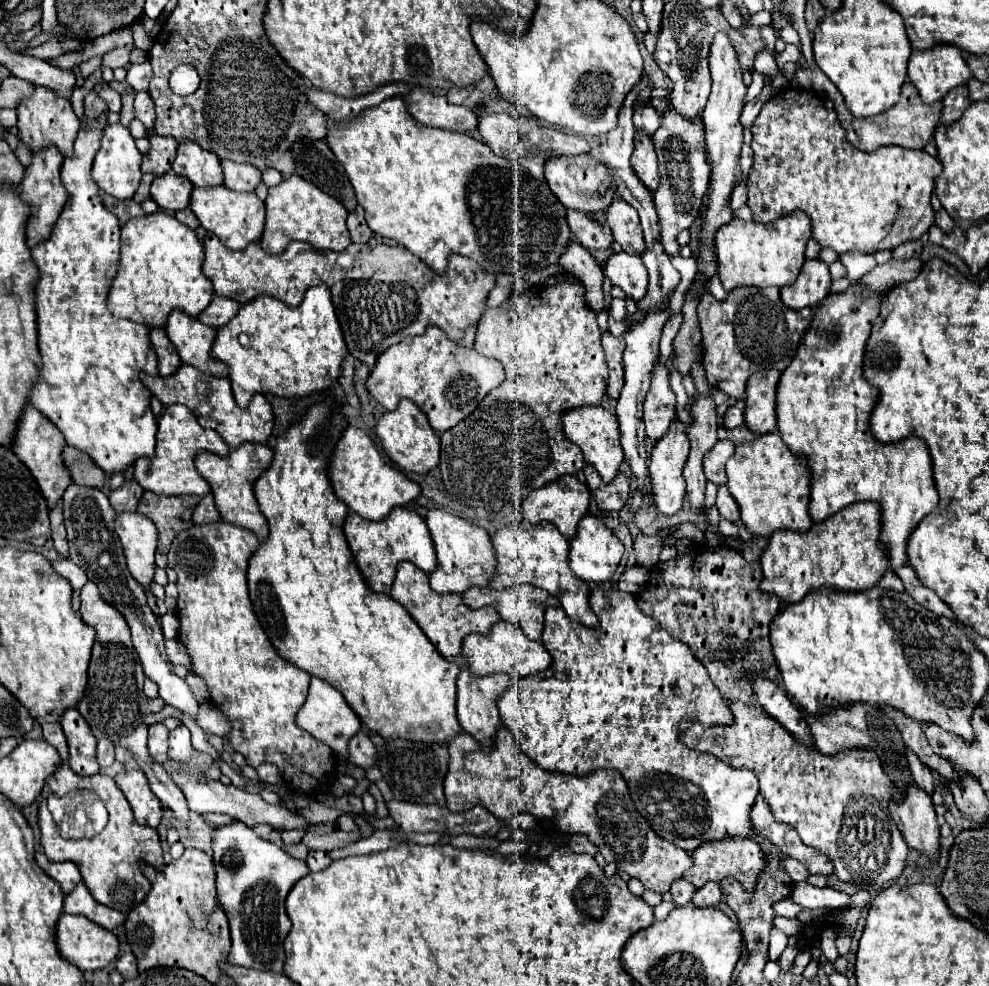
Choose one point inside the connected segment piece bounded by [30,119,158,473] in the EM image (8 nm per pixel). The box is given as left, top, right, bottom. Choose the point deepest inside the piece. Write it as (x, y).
(90, 358)

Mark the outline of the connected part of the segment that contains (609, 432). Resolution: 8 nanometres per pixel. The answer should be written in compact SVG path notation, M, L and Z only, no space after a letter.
M586 405L586 407L578 407L578 409L574 407L574 409L562 413L562 425L564 425L566 437L582 449L586 463L596 467L596 471L600 473L604 483L610 483L614 479L616 471L620 469L620 463L624 461L616 415L606 411L600 405Z

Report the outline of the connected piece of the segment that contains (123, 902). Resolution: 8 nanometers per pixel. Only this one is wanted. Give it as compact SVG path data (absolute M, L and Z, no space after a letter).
M62 763L48 779L46 785L42 789L42 799L46 799L50 793L56 795L64 795L70 789L90 789L94 793L98 793L106 807L108 807L108 825L94 835L92 839L80 839L80 841L72 841L72 839L62 839L56 833L54 821L46 809L46 801L40 801L38 807L38 825L40 825L40 843L44 847L44 853L50 861L72 861L76 863L88 891L92 893L92 897L102 903L108 905L116 911L128 913L130 909L134 909L134 905L138 905L150 891L150 881L146 879L146 875L140 871L140 861L146 861L150 865L154 865L156 869L164 867L162 861L162 847L160 847L160 839L156 829L138 825L134 821L132 809L124 797L124 793L120 791L120 787L114 783L112 777L104 775L104 773L96 773L96 775L78 775L74 773L68 763Z

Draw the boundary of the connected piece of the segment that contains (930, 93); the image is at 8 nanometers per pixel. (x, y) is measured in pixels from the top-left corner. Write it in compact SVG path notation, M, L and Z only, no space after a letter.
M940 43L930 51L914 51L908 63L908 79L918 89L924 103L944 99L944 95L972 77L962 51Z

